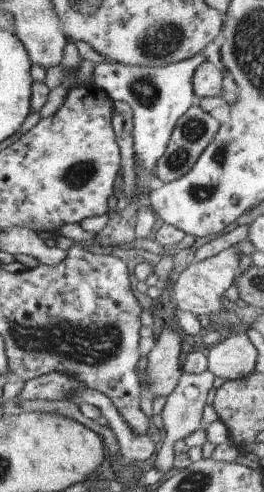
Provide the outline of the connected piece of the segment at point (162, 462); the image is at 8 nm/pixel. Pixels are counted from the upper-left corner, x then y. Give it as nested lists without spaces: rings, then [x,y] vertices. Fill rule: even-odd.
[[[202,371],[196,374],[186,374],[181,373],[180,378],[176,381],[176,386],[174,390],[168,396],[165,396],[165,403],[160,412],[160,417],[162,420],[163,434],[162,434],[162,444],[156,453],[156,457],[151,469],[157,470],[161,476],[166,473],[173,461],[173,446],[178,440],[186,438],[188,434],[192,434],[194,430],[201,428],[200,420],[202,420],[202,410],[204,406],[208,404],[206,400],[206,394],[212,386],[213,376],[206,371]]]

